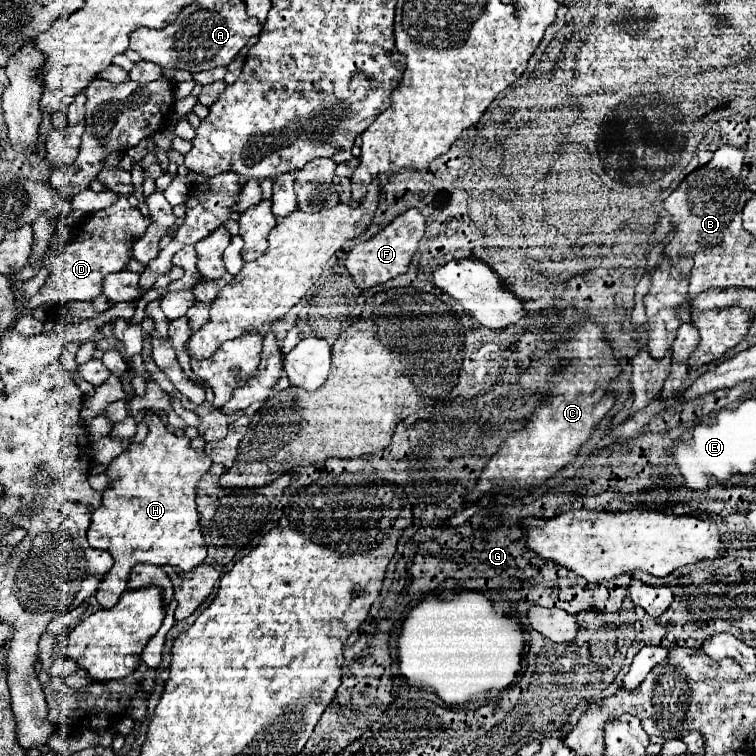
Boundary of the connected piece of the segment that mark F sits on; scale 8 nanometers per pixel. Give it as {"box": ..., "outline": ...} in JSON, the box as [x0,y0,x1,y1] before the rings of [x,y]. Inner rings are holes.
{"box":[345,208,425,290],"outline":[[[409,208],[407,212],[399,214],[391,224],[387,224],[379,234],[375,234],[373,238],[369,238],[365,242],[355,244],[347,254],[345,268],[353,276],[357,288],[365,290],[365,288],[371,288],[377,284],[385,284],[387,280],[391,280],[399,274],[405,274],[423,232],[425,232],[425,218],[421,216],[421,212],[417,208]]]}

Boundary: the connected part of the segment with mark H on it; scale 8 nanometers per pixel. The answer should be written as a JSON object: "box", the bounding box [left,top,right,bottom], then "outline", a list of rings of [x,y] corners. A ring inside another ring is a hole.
{"box":[87,410,213,608],"outline":[[[151,410],[145,412],[143,422],[147,422],[149,426],[147,438],[139,444],[131,440],[127,450],[109,462],[105,474],[111,478],[111,484],[103,490],[101,508],[93,512],[91,526],[87,532],[89,546],[107,550],[115,560],[111,570],[103,576],[95,592],[95,598],[103,608],[111,608],[119,600],[119,596],[127,590],[127,576],[133,564],[137,562],[149,562],[157,566],[175,564],[175,566],[181,566],[183,570],[191,570],[199,566],[207,556],[205,540],[199,528],[199,514],[195,508],[195,488],[197,488],[199,478],[205,472],[209,472],[213,462],[203,452],[193,450],[189,438],[177,438],[175,434],[167,432],[165,424],[155,412]]]}

